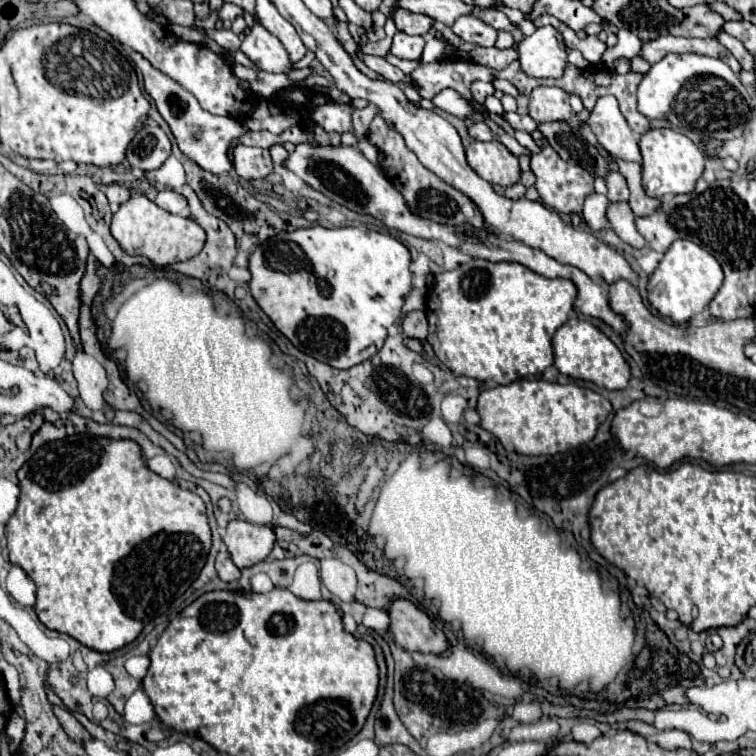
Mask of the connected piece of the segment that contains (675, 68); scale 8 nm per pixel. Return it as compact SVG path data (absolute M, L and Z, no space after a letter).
M668 53L654 63L638 85L638 111L648 119L664 119L674 129L702 133L710 139L724 139L718 135L742 129L752 113L748 91L738 75L722 59L696 53Z

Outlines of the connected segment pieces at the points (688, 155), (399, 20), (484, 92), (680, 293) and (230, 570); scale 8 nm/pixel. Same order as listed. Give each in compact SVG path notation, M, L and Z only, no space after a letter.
M650 129L640 139L642 151L642 185L650 197L664 197L668 193L688 193L694 189L696 181L702 177L704 171L704 155L700 147L674 129Z
M398 9L394 15L394 23L398 31L404 31L408 35L426 35L432 29L434 19L428 15L416 15L416 13Z
M474 81L470 85L470 93L476 103L484 103L484 99L494 93L494 85L490 81Z
M678 239L670 245L656 271L650 275L648 301L662 317L668 317L672 323L686 323L694 315L702 313L702 309L712 301L722 285L722 279L724 275L720 263L706 249L692 241Z
M222 549L218 553L218 557L216 557L216 573L226 583L228 581L236 581L240 577L240 569L232 563L232 559L230 559L230 555L228 555L226 549Z

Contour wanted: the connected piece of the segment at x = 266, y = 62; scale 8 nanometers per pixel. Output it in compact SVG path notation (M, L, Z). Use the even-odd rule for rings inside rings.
M254 19L252 29L246 33L240 51L246 53L262 71L268 73L288 73L290 59L276 35L272 35L258 19Z

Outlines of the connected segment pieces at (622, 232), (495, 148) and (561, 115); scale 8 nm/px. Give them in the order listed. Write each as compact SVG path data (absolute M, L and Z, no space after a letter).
M610 203L608 221L624 243L638 247L638 249L642 249L646 245L644 237L636 229L636 215L628 203Z
M496 139L488 143L474 141L466 149L466 159L468 165L488 183L508 187L520 181L518 159Z
M536 87L530 93L528 109L530 109L530 117L536 123L570 121L570 117L574 115L568 93L562 91L560 87Z

